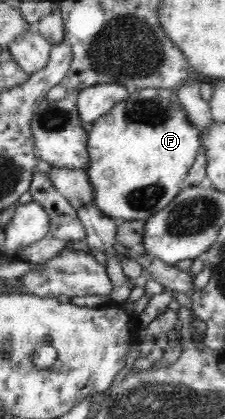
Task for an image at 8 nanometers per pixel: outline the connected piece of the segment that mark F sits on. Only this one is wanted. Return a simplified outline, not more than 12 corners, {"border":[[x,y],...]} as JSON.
{"border":[[171,89],[89,132],[94,205],[146,222],[181,191],[199,130]]}

